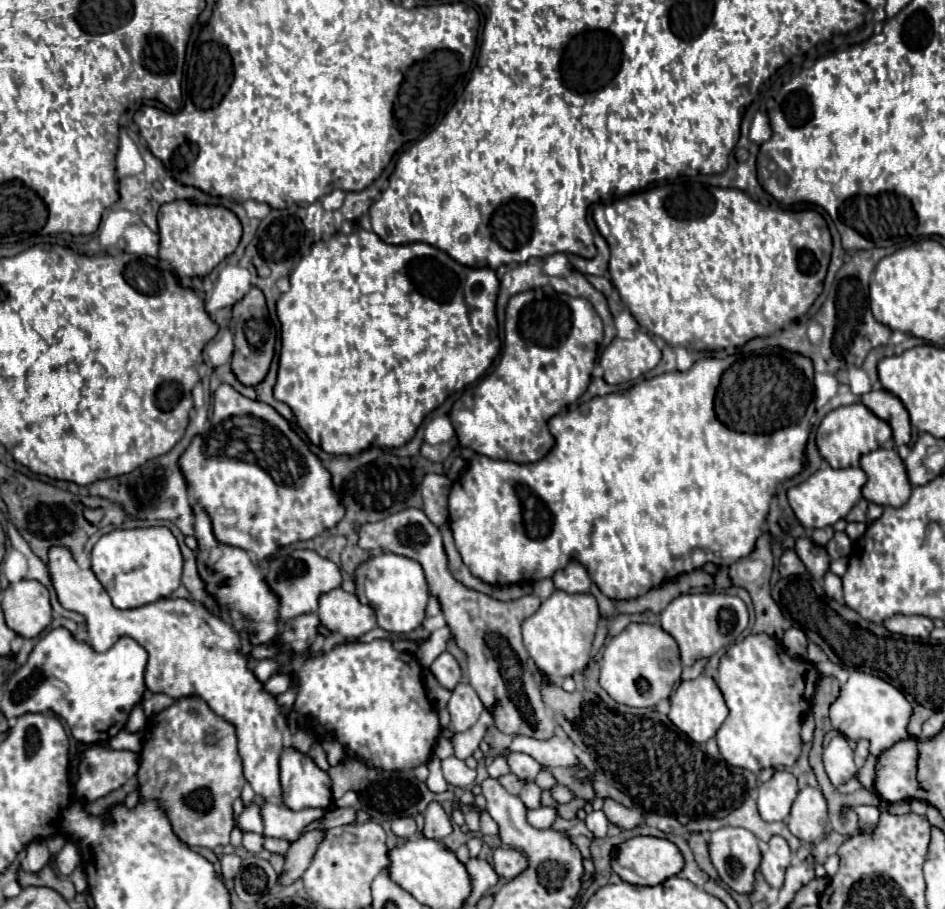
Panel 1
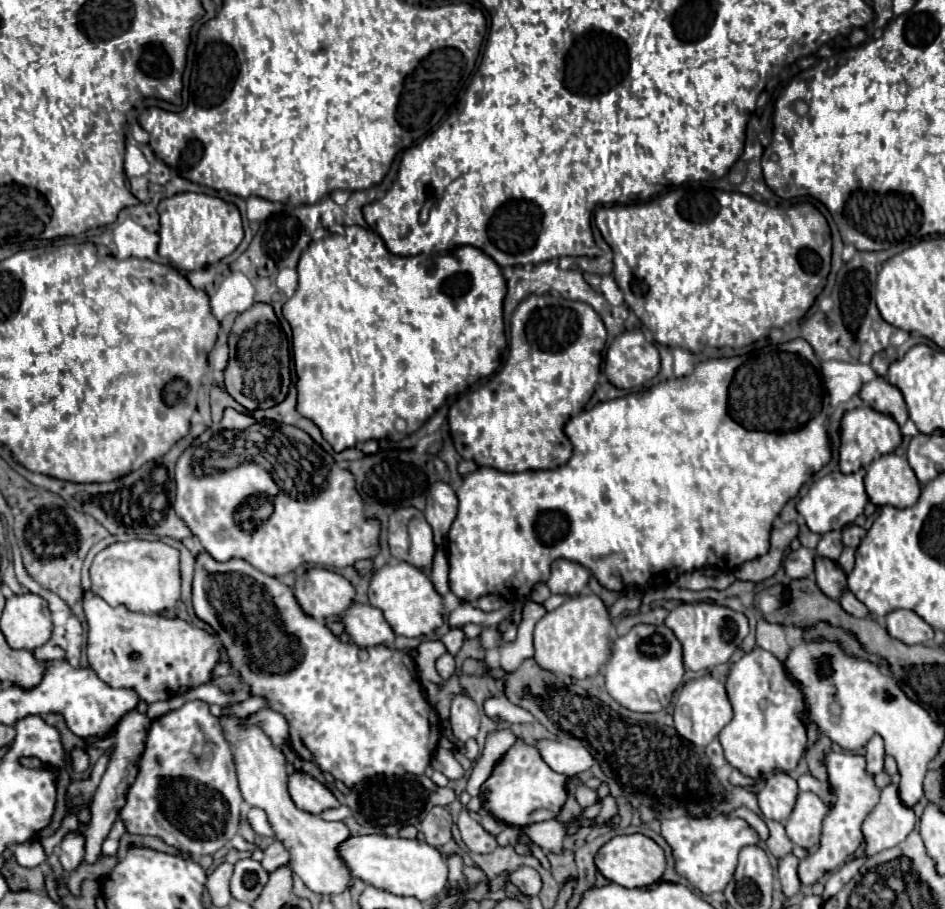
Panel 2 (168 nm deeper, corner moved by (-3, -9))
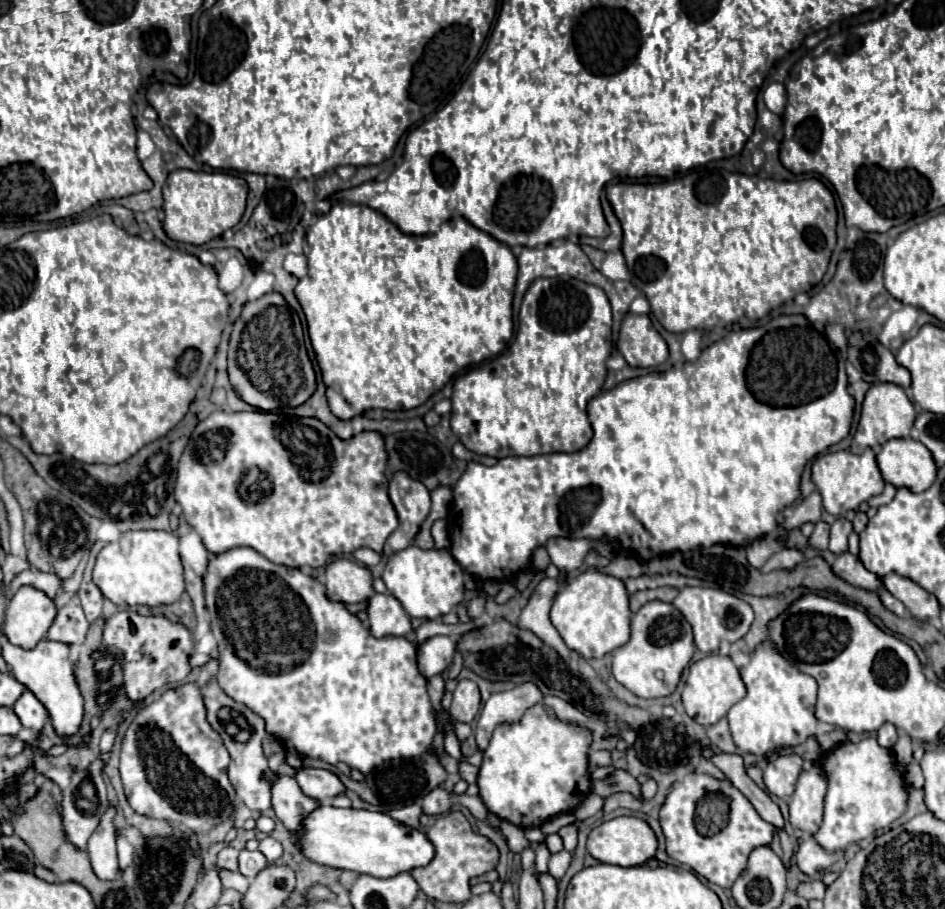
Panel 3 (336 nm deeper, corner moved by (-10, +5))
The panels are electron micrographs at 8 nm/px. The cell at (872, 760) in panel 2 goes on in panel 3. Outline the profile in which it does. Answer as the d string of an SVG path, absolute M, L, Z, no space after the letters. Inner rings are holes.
M884 724L878 730L878 734L876 734L876 740L878 740L878 744L882 748L892 748L894 742L896 742L896 738L898 738L898 732L896 732L896 728L892 724Z

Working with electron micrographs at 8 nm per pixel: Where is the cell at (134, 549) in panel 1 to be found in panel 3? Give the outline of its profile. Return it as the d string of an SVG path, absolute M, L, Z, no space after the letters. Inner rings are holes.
M130 530L116 542L110 542L96 556L94 582L102 594L118 608L136 604L160 606L172 604L184 592L184 568L178 554L178 536L164 530Z

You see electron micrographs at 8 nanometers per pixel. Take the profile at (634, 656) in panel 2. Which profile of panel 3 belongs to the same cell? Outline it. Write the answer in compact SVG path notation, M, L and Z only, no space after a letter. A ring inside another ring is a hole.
M654 600L632 616L630 640L612 652L612 674L640 698L670 696L680 682L682 670L690 664L694 650L692 628L684 616L672 604Z

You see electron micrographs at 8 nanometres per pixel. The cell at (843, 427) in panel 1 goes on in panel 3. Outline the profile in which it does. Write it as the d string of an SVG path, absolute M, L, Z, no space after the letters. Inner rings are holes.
M874 384L864 398L862 404L862 414L860 414L860 422L852 440L850 450L854 454L862 454L866 448L878 450L886 440L892 438L908 438L910 436L910 428L914 424L916 418L916 408L914 404L908 400L904 388L896 386L896 384Z

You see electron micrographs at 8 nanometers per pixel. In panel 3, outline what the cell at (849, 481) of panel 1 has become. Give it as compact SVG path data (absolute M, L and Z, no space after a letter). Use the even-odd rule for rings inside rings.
M868 448L862 454L850 452L834 452L820 456L812 466L812 482L822 496L822 506L826 512L834 516L844 516L848 510L858 510L862 502L880 494L884 490L884 480L876 464L874 452Z

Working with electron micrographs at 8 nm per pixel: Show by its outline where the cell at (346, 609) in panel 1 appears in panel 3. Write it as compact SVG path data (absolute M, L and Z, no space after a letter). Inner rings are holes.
M374 594L368 600L370 632L376 638L382 636L404 636L412 630L410 616L392 594Z

